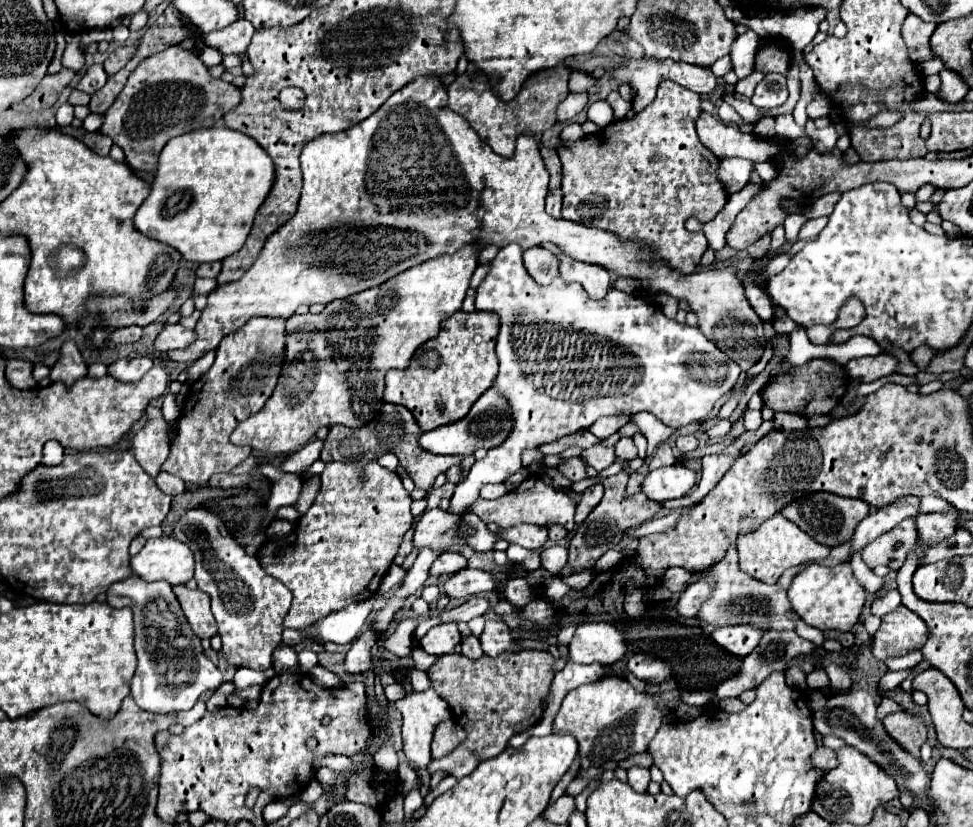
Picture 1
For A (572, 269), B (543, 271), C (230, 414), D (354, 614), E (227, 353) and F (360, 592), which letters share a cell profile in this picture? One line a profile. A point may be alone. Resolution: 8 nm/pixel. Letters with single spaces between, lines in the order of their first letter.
A
B
C E
D
F

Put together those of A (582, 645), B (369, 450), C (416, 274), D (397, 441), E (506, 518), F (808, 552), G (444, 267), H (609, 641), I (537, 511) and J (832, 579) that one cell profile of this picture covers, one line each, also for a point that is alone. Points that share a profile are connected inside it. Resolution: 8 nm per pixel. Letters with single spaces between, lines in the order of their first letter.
A H
B D
C G
E I
F
J

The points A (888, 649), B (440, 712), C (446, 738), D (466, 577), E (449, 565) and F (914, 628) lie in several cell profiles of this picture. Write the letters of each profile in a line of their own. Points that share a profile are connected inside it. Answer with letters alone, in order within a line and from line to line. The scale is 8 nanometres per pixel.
A F
B
C
D
E

